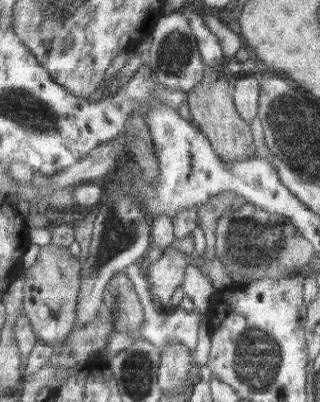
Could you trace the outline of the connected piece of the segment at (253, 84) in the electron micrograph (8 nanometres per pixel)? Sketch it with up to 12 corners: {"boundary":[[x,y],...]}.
{"boundary":[[262,78],[238,80],[236,103],[252,123],[260,117]]}

